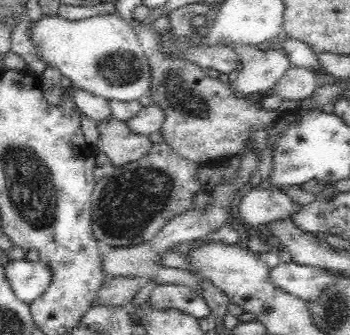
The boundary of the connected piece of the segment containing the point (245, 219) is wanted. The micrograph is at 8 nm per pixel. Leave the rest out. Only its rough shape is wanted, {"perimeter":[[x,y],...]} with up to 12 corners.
{"perimeter":[[248,189],[235,216],[248,229],[303,207],[281,191]]}

